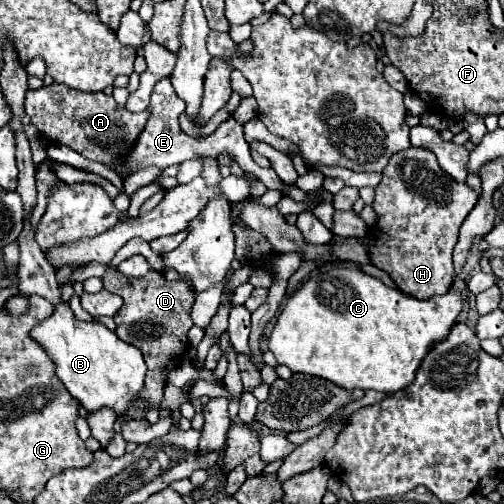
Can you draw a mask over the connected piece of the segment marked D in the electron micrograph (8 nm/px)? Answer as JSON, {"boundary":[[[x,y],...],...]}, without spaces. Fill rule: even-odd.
{"boundary":[[[114,269],[102,275],[102,283],[106,291],[112,291],[124,299],[124,305],[114,315],[116,335],[122,341],[140,349],[148,365],[146,381],[138,397],[142,397],[142,403],[158,405],[162,401],[168,373],[182,363],[184,357],[178,355],[180,353],[184,355],[188,349],[188,331],[192,327],[190,309],[192,309],[194,293],[186,287],[184,281],[180,279],[168,281],[160,271],[150,271],[146,273],[146,277],[122,277],[122,273]]]}

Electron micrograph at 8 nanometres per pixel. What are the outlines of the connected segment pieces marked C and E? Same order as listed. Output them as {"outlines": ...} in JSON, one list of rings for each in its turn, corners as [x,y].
{"outlines":[[[[322,265],[312,271],[310,275],[290,297],[286,299],[282,313],[276,319],[276,325],[268,337],[268,347],[274,353],[280,365],[286,365],[294,373],[318,375],[328,379],[348,391],[352,389],[374,389],[382,393],[396,393],[406,389],[416,375],[424,355],[428,353],[430,345],[436,339],[442,339],[450,333],[454,319],[458,317],[466,293],[482,293],[494,285],[494,275],[490,273],[474,273],[468,283],[466,291],[448,291],[446,295],[436,295],[426,301],[418,301],[410,295],[404,295],[398,289],[384,285],[380,279],[344,265]]],[[[162,79],[158,81],[158,85],[154,87],[152,91],[152,101],[150,101],[150,107],[152,111],[152,117],[148,119],[144,131],[140,133],[140,139],[136,143],[136,147],[128,153],[128,159],[126,159],[126,165],[134,171],[142,169],[142,167],[150,167],[150,165],[158,165],[162,169],[170,167],[170,165],[176,165],[176,163],[182,163],[182,161],[188,161],[188,159],[198,159],[198,157],[218,157],[220,153],[228,151],[234,155],[236,163],[242,167],[242,171],[254,175],[256,179],[260,179],[268,189],[276,189],[276,191],[284,191],[284,195],[290,193],[290,185],[282,183],[280,177],[274,173],[274,169],[262,169],[258,167],[252,157],[250,157],[250,147],[244,139],[244,133],[242,133],[242,125],[238,121],[226,121],[224,123],[224,129],[218,129],[216,133],[208,135],[208,137],[202,137],[202,139],[194,139],[190,135],[186,135],[182,129],[180,129],[180,123],[178,123],[178,117],[184,113],[186,109],[186,103],[182,103],[182,99],[176,97],[174,93],[174,87],[170,83],[170,79]]]]}

